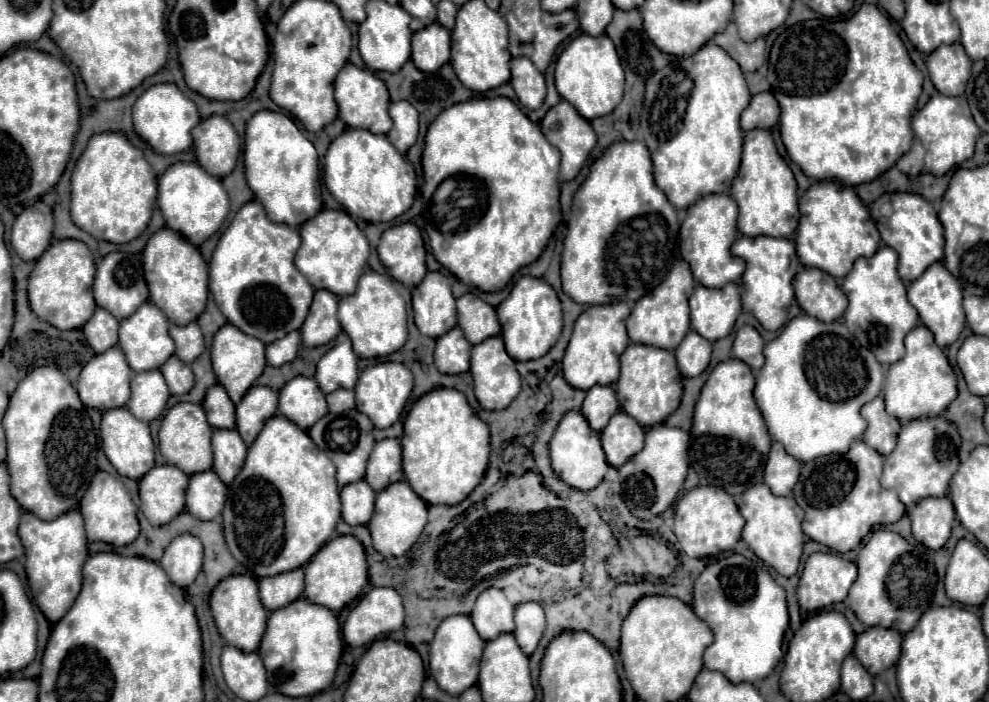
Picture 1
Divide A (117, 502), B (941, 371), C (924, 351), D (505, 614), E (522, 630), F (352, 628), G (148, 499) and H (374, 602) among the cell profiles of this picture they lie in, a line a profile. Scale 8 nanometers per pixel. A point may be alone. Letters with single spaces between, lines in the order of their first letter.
A
B C
D
E
F H
G

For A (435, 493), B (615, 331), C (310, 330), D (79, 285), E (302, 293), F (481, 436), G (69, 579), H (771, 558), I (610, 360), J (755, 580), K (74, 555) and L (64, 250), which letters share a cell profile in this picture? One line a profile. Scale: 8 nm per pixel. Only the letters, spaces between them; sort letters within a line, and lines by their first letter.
A F
B I
C
D L
E
G K
H
J

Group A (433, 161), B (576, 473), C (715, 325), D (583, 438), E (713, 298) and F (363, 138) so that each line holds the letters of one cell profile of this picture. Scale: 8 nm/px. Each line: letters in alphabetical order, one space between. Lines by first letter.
A
B D
C E
F

